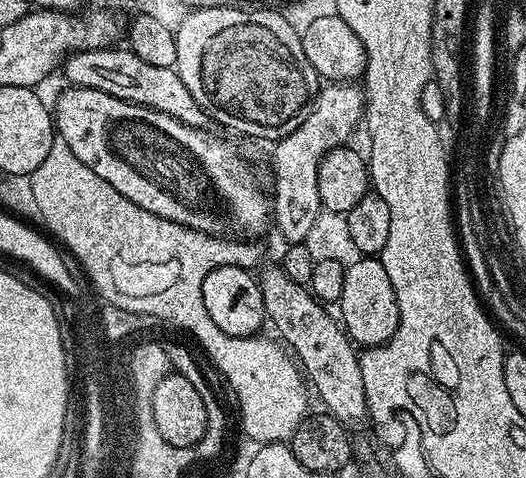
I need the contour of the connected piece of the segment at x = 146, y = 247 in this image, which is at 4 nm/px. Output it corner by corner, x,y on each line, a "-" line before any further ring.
59,135
53,136
46,159
42,159
41,165
30,178
35,200
41,211
43,228
65,250
68,248
76,256
77,263
84,268
93,287
105,297
103,300
107,304
125,308
126,311
157,316
165,326
177,325
178,328
192,333
193,339
204,348
205,355
216,364
217,371
236,392
236,401
240,404
241,415
244,416
245,435
256,441
255,443
287,442
310,413
310,389
299,364
279,340
271,341
268,337
262,337
263,335
236,338
226,334
207,314
202,299
202,281
206,279
206,275
220,265
243,266
254,260
256,253
248,246
251,244
244,239
215,237
209,233
194,231
170,219
162,219
150,211
142,211
142,207
130,203
126,195
118,195
118,191
114,191
114,187
110,187
106,179
94,175
94,171
90,171
90,167
86,167
86,163
82,163
82,159
74,155
74,151
70,151
70,143
66,143

